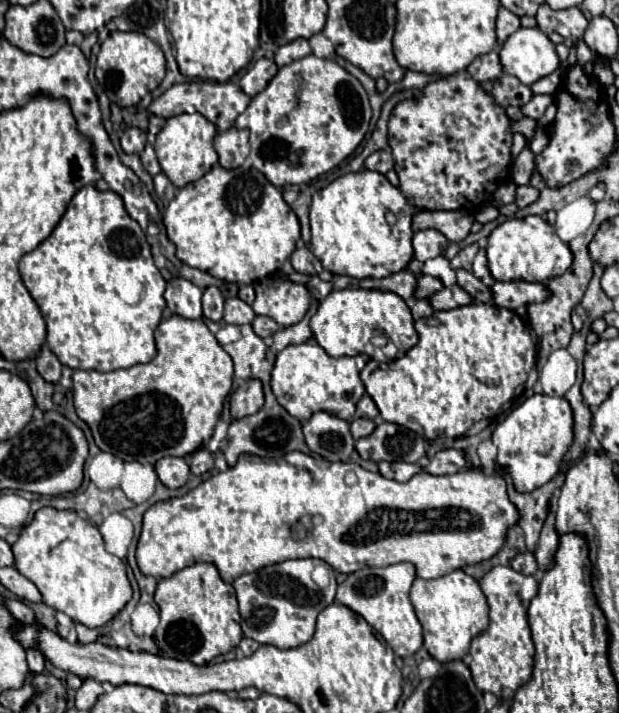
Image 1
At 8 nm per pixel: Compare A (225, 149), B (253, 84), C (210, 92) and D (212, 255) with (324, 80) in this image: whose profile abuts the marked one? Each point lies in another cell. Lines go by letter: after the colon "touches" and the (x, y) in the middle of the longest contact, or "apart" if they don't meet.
A: touches (248, 139)
B: touches (267, 84)
C: touches (242, 112)
D: touches (265, 176)

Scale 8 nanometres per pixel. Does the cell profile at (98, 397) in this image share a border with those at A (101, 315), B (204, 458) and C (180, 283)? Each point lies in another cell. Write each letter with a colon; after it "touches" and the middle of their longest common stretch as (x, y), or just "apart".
A: touches (128, 366)
B: touches (195, 450)
C: touches (186, 318)

